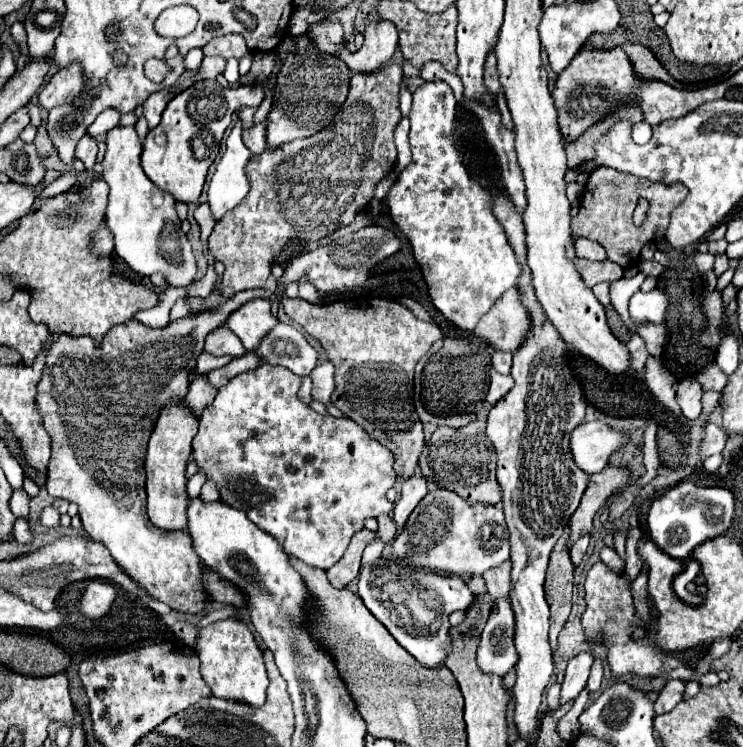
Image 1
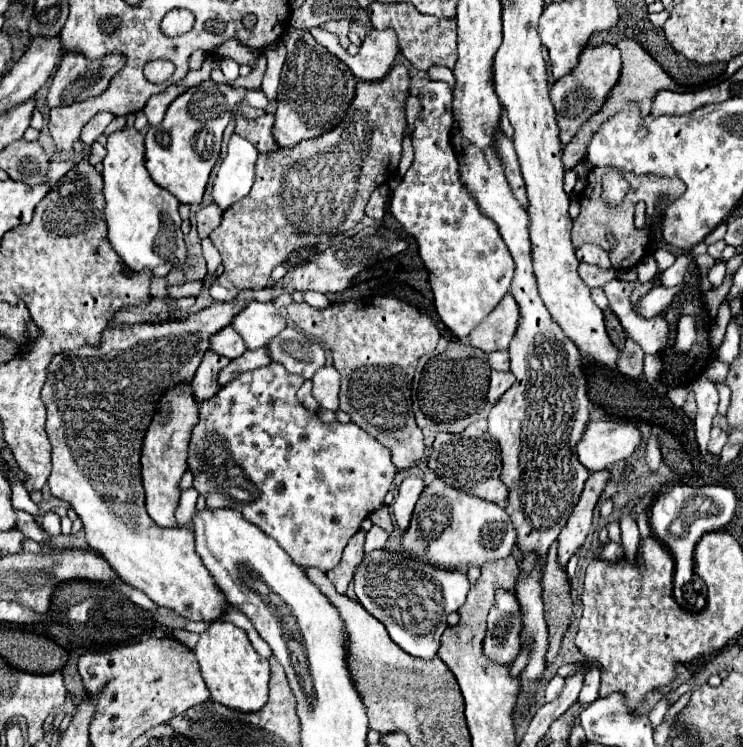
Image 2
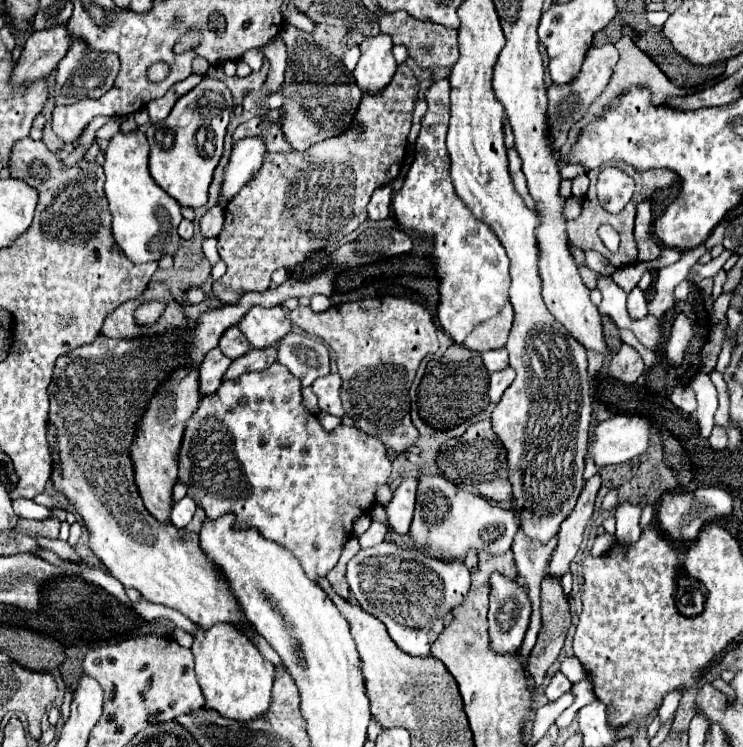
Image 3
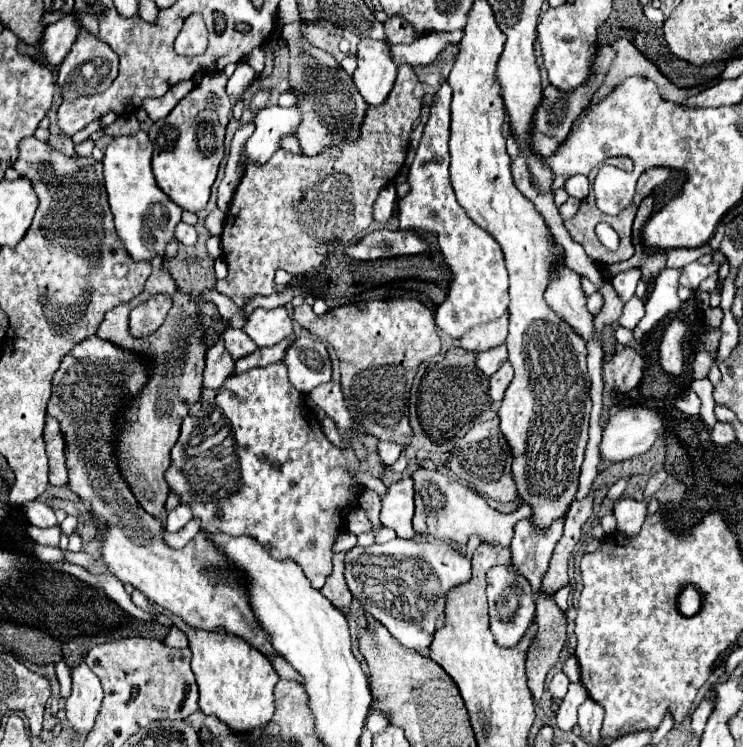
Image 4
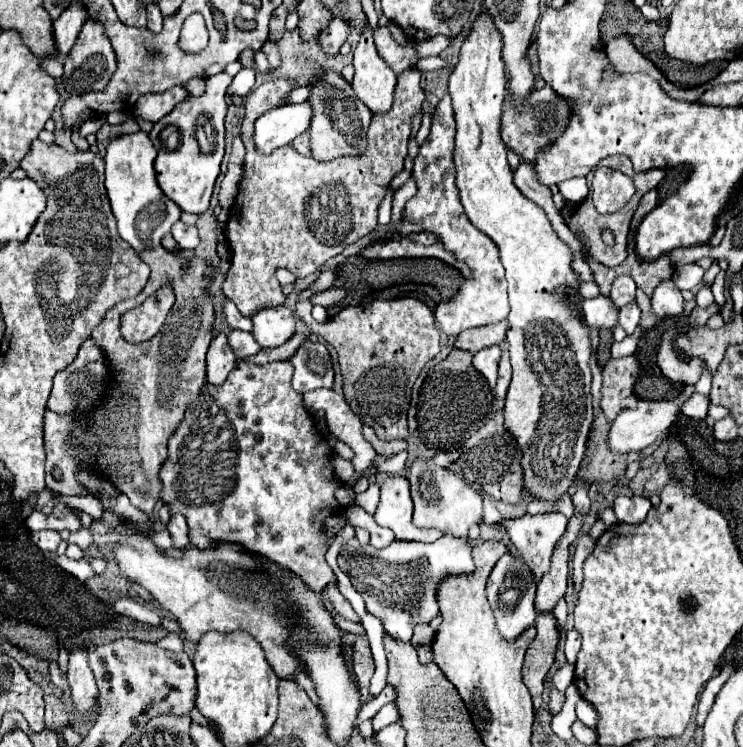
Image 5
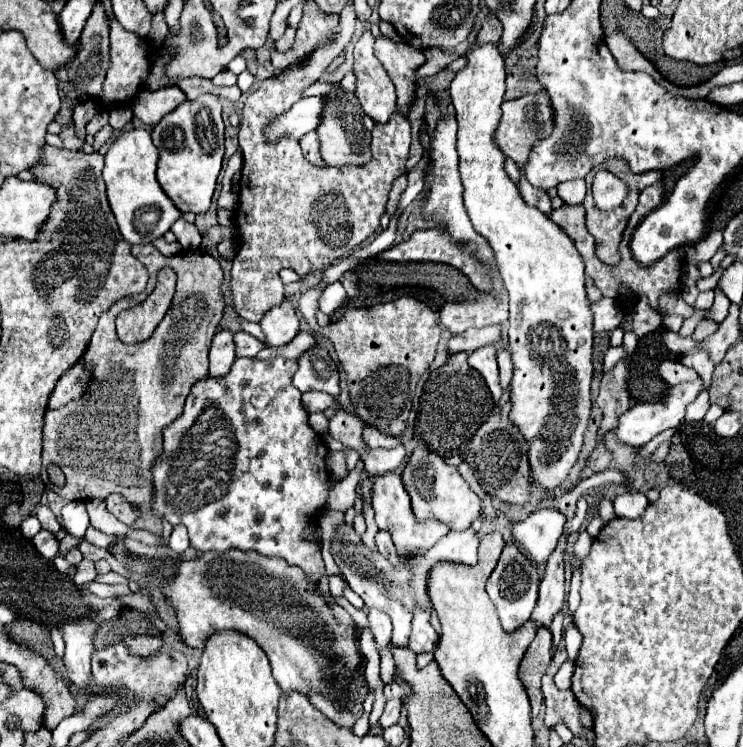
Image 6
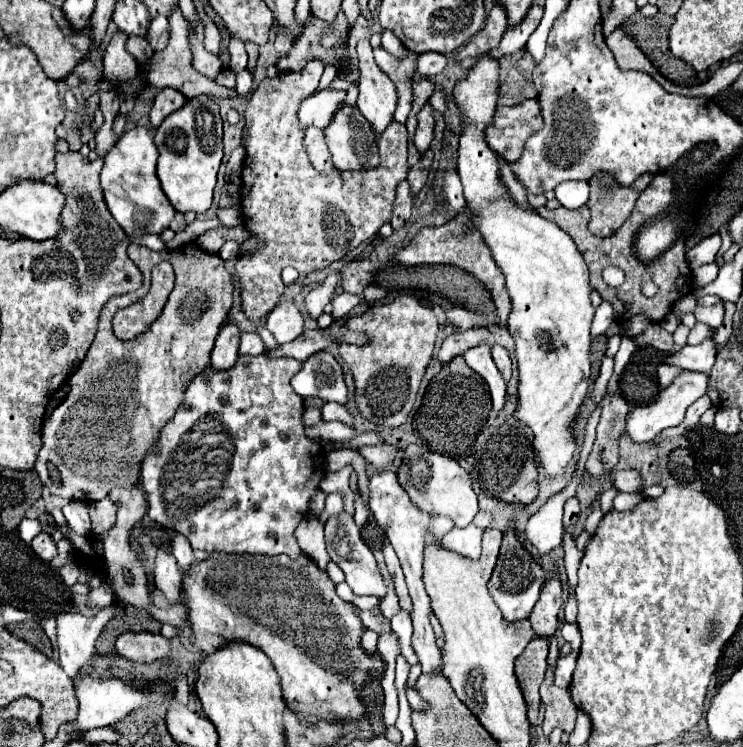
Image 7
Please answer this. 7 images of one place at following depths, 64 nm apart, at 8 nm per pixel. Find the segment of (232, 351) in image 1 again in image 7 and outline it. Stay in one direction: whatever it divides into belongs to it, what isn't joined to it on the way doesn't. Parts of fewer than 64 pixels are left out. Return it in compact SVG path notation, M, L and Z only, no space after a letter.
M242 334L240 338L240 354L262 354L264 342L258 334Z

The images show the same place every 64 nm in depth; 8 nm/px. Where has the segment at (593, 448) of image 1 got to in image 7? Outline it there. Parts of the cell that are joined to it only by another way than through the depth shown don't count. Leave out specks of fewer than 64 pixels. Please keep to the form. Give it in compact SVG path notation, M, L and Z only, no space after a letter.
M684 370L680 372L672 384L668 386L668 394L662 396L662 392L656 396L654 402L646 404L646 406L638 406L628 414L628 424L626 424L626 432L632 436L634 442L650 442L654 440L662 430L666 428L674 428L684 420L686 408L696 402L698 398L702 398L708 390L708 376L702 372L692 372L692 370Z

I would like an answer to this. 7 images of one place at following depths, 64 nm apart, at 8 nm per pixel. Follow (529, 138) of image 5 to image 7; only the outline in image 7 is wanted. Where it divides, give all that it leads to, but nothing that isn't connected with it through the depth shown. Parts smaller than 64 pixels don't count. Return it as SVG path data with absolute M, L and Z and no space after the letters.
M536 98L510 108L498 106L492 124L484 130L484 138L496 154L512 162L516 156L520 156L524 142L540 128L540 124L540 106Z

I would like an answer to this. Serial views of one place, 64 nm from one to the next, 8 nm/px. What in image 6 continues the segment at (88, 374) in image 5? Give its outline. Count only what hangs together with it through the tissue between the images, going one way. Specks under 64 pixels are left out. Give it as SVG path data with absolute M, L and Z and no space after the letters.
M80 360L76 366L72 366L68 372L64 372L64 376L58 380L58 384L54 388L56 400L50 398L48 408L60 408L60 406L68 404L68 400L78 400L84 394L86 384L88 384L88 374L86 374L84 364Z

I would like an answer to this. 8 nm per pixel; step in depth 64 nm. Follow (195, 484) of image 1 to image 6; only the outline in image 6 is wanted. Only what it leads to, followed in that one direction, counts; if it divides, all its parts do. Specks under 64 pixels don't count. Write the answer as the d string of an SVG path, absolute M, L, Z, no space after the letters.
M176 526L172 530L172 536L170 536L170 548L176 552L176 554L184 554L188 550L190 542L188 542L188 534L186 534L186 528L184 526Z

